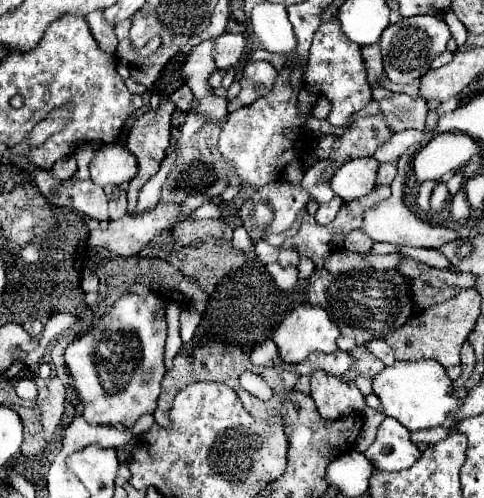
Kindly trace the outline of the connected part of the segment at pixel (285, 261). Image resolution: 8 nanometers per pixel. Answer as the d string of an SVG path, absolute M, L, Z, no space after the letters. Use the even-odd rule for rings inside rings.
M280 248L278 262L281 266L292 264L297 267L300 262L299 253L294 248Z

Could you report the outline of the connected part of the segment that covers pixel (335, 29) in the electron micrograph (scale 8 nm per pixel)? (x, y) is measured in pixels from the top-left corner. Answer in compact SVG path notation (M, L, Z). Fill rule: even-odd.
M336 16L322 22L320 28L314 32L314 40L312 40L308 64L306 64L306 74L304 74L304 84L318 88L320 96L324 96L330 102L328 122L332 126L346 126L350 118L372 100L372 88L368 84L360 46L344 38Z

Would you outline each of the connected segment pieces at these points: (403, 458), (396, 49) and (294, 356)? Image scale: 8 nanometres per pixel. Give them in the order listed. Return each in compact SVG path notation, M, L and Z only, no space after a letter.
M386 418L378 428L374 444L364 452L364 456L378 470L398 472L416 464L422 452L416 444L410 442L410 432L400 422L396 422L394 418Z
M412 16L388 26L380 36L380 52L384 60L384 72L388 80L398 84L408 84L414 78L424 76L430 70L430 62L446 50L450 32L440 16Z
M288 314L272 334L274 344L286 364L302 362L310 352L338 350L338 326L328 314Z

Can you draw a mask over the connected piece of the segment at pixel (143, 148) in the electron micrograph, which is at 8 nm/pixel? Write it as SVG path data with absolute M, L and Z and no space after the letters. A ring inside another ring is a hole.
M164 100L164 102L160 102L160 106L156 110L148 110L140 118L136 118L136 122L130 128L130 136L128 136L126 148L138 158L138 174L128 186L128 212L134 210L134 204L136 204L140 188L156 174L156 170L160 168L160 162L166 156L166 150L170 146L170 116L172 116L174 108L176 106L174 106L172 100Z

